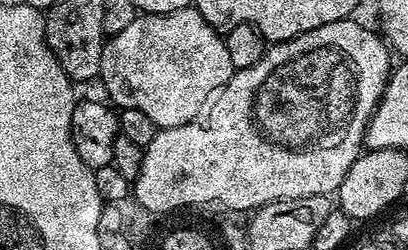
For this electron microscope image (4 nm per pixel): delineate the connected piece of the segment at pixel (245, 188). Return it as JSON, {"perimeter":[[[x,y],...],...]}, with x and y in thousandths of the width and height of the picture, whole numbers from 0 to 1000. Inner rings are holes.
{"perimeter":[[[860,76],[804,92],[794,108],[775,108],[775,124],[738,132],[733,148],[664,176],[637,236],[637,252],[581,280],[561,332],[534,360],[529,384],[512,408],[498,468],[473,468],[441,508],[390,516],[382,556],[373,556],[373,572],[353,588],[343,700],[324,732],[324,780],[331,796],[346,792],[373,836],[407,836],[407,824],[436,820],[439,808],[490,804],[502,824],[620,844],[669,804],[755,796],[755,780],[794,788],[826,776],[833,732],[843,732],[843,700],[853,700],[853,668],[863,668],[863,652],[873,652],[873,636],[890,608],[907,464],[931,412],[936,368],[946,360],[946,320],[961,288],[956,228],[961,232],[961,212],[949,168],[924,128],[895,120]]]}

